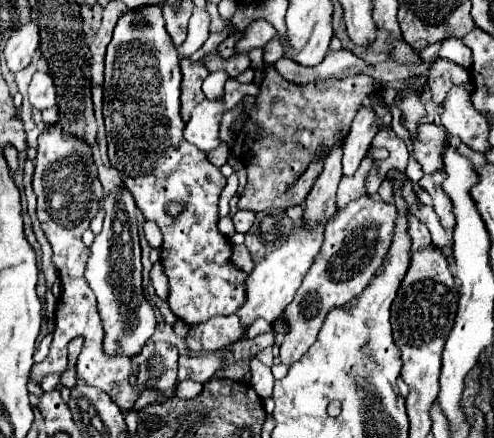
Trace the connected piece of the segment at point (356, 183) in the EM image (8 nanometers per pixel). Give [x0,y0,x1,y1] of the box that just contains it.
[337,153,375,211]

